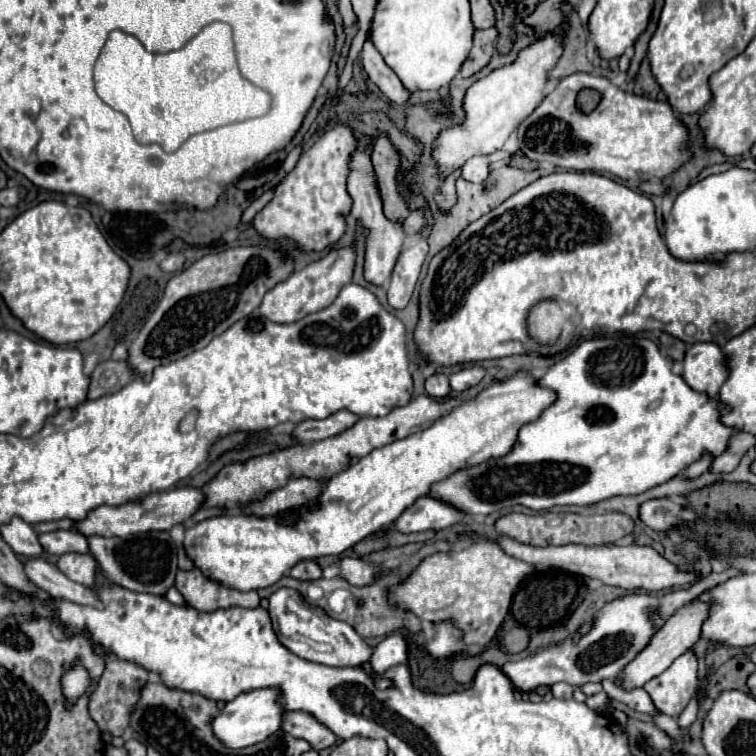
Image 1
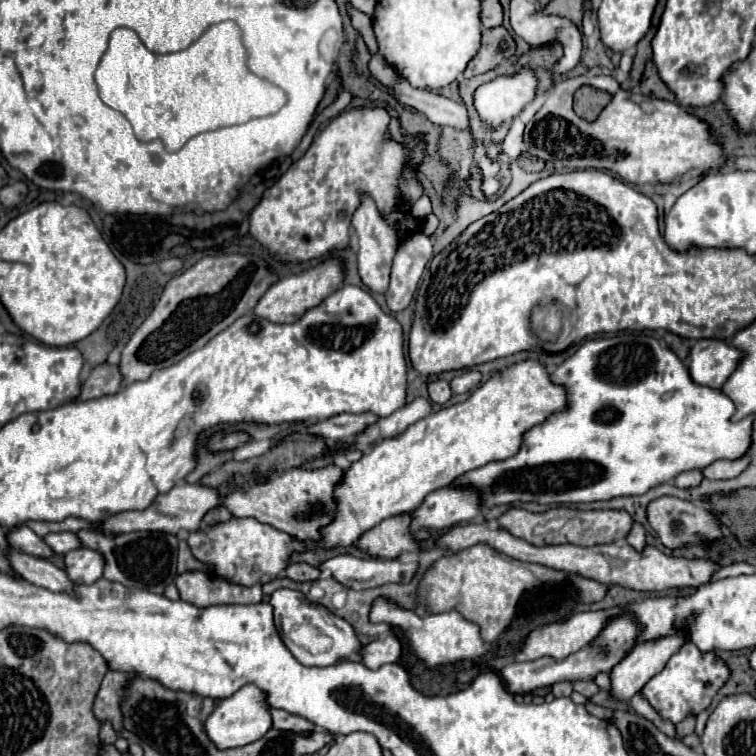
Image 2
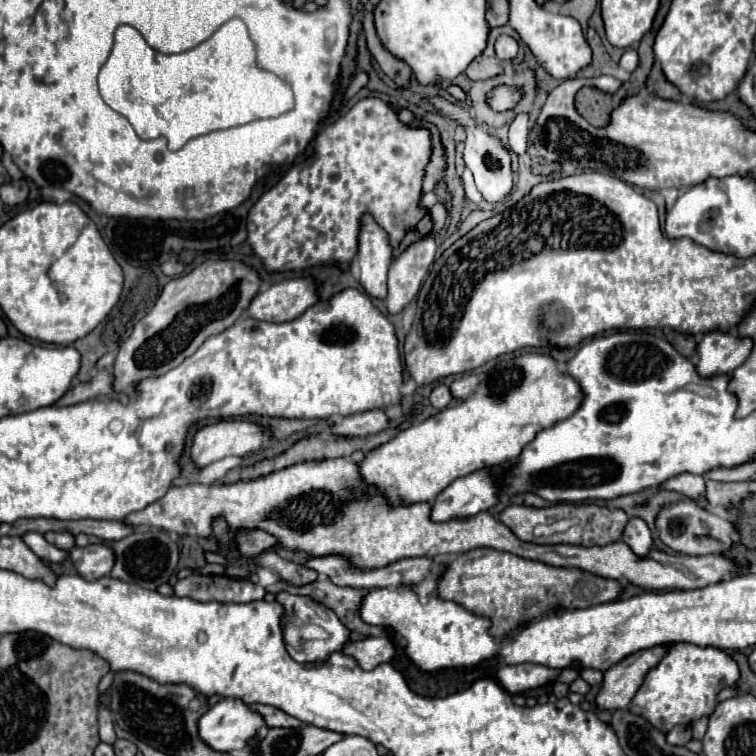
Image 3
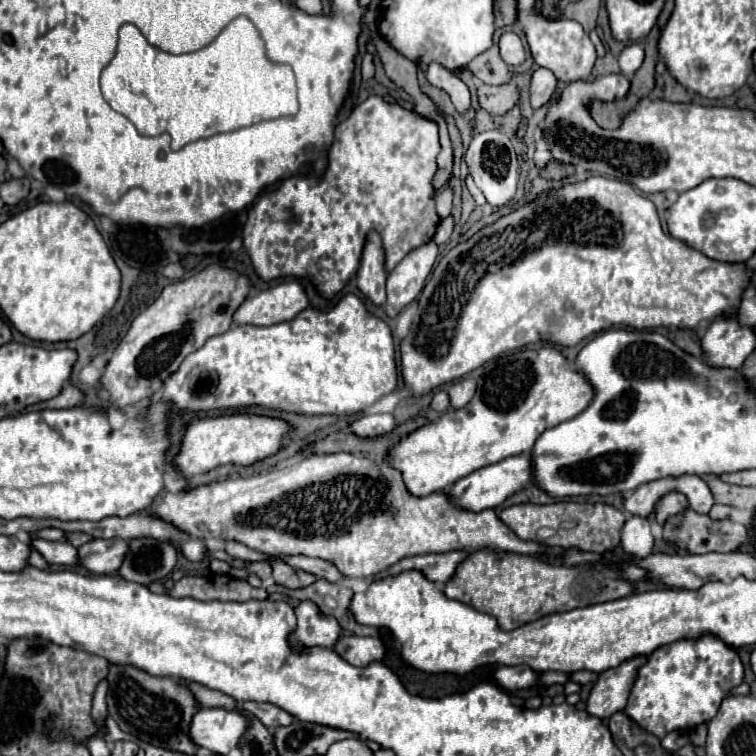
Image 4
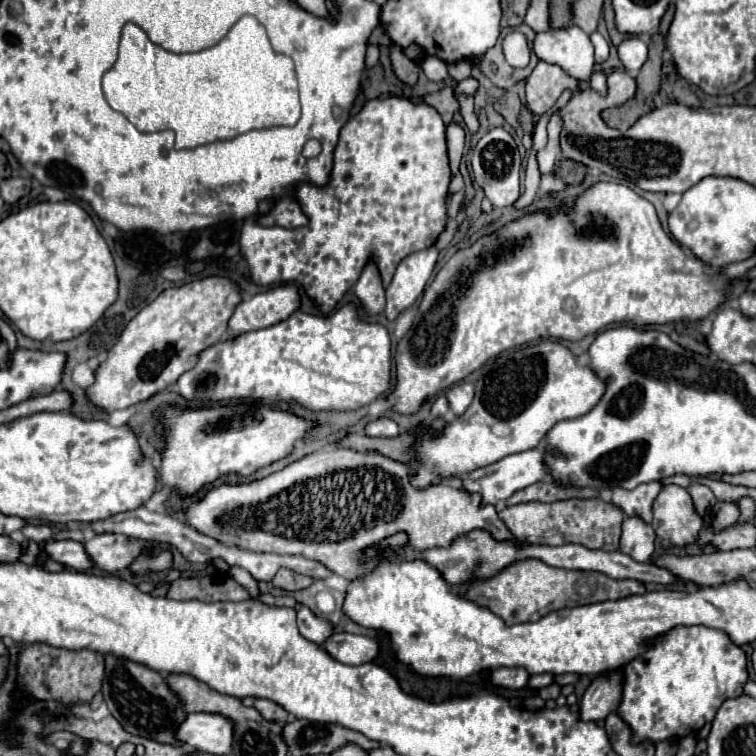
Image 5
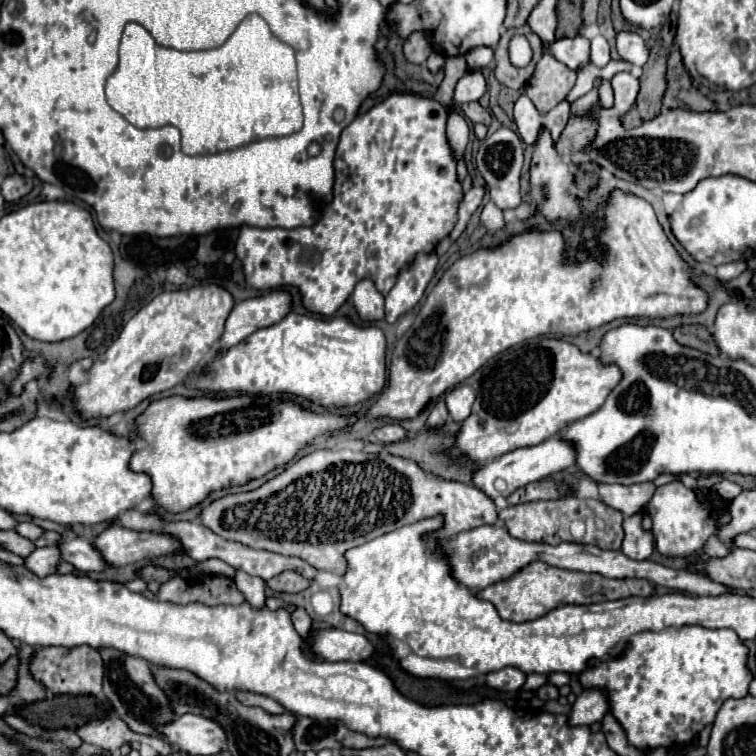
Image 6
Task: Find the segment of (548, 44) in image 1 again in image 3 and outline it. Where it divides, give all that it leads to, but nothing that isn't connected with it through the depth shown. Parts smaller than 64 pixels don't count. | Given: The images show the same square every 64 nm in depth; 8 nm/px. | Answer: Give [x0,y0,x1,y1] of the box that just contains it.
[486,84,522,112]

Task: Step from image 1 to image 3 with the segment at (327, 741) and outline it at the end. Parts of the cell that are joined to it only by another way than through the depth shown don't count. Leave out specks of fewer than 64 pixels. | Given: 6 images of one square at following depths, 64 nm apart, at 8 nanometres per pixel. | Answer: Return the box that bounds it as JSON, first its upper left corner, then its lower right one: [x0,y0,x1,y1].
[252,704,302,728]

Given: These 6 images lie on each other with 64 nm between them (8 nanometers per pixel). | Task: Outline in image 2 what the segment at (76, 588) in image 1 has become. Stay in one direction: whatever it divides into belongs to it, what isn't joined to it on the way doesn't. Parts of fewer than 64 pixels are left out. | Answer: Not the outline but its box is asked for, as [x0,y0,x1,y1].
[12,548,76,596]

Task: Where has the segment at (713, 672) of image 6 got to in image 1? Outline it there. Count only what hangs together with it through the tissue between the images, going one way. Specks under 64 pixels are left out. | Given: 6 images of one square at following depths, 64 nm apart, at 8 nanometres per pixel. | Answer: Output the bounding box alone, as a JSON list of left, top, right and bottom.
[642,650,704,716]

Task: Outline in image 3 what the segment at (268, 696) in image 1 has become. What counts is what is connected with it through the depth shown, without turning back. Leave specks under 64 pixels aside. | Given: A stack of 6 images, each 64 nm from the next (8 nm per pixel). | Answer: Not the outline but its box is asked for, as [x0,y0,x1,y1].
[200,698,266,752]

